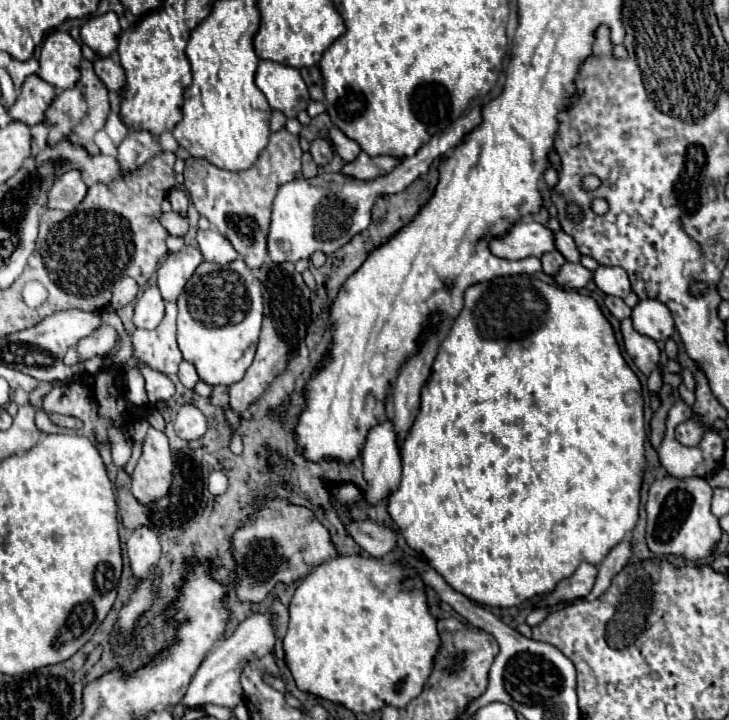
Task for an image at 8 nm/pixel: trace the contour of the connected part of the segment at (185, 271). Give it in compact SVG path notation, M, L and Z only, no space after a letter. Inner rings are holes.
M184 245L180 251L170 253L158 269L158 287L164 301L176 301L182 293L186 281L192 277L194 269L202 263L202 253L198 247Z

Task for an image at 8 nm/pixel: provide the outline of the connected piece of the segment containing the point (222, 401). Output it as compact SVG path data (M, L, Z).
M216 385L216 387L212 387L210 403L216 405L216 407L226 407L226 403L228 403L228 387L226 387L226 385Z

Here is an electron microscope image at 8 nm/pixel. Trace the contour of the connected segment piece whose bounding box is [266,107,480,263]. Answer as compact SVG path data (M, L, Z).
M472 107L462 119L454 121L446 129L438 131L428 143L424 143L416 155L404 157L388 175L360 181L346 177L342 173L324 173L314 179L296 179L278 189L278 195L272 203L272 219L268 229L268 257L274 263L296 263L300 259L310 259L314 251L322 251L326 255L338 251L342 245L346 245L356 233L364 231L370 225L370 211L378 195L382 193L400 193L406 189L418 175L424 175L434 159L440 159L448 155L462 137L474 129L480 121L480 107Z

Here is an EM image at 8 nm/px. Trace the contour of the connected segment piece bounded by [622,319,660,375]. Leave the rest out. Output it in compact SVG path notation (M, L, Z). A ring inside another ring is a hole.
M632 319L622 321L622 335L624 335L626 353L632 357L632 361L644 375L650 375L650 371L658 367L658 359L660 359L660 349L656 341L646 335L640 335L632 327Z

